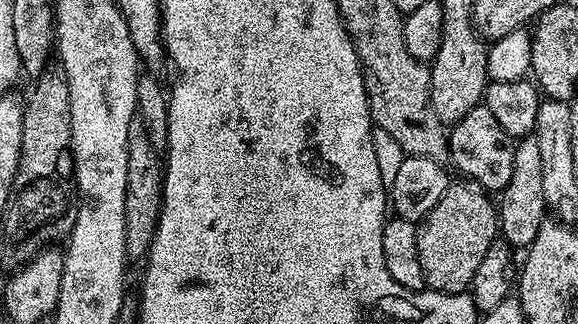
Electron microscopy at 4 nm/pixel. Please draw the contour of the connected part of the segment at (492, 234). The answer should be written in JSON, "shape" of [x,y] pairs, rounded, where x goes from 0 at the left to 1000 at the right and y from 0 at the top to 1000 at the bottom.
{"shape":[[[779,568],[773,593],[760,605],[760,630],[739,654],[721,701],[721,750],[725,753],[725,818],[732,827],[732,852],[740,892],[758,895],[768,907],[796,907],[806,889],[817,886],[818,855],[827,836],[844,765],[863,731],[863,688],[860,679],[860,639],[855,614],[841,590],[818,568],[791,574]]]}

